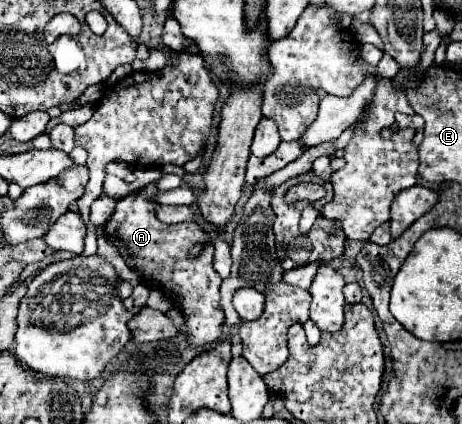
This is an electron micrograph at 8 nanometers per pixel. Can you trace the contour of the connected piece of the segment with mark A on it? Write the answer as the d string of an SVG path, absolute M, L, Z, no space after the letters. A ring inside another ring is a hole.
M149 185L137 193L131 193L117 201L117 209L111 221L105 225L105 235L119 249L123 259L131 269L135 269L143 279L161 287L181 305L189 343L209 345L219 341L223 331L223 311L219 305L221 277L213 269L213 245L207 243L207 233L197 223L177 223L165 225L155 217L155 203L149 201L155 195L155 185ZM203 243L205 249L199 257L191 259L189 249Z

